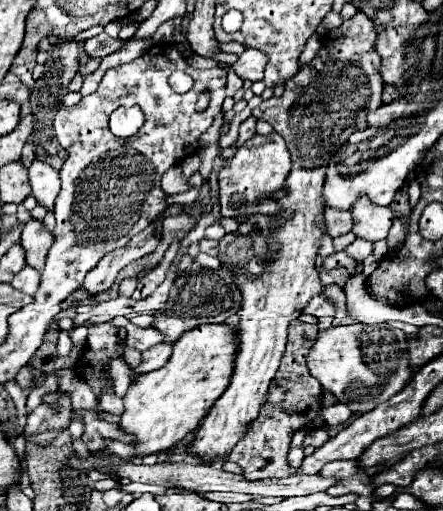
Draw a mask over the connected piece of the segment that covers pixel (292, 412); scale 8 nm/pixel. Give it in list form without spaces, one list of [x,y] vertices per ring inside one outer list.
[[[299,319],[289,323],[287,349],[283,353],[281,367],[277,369],[277,375],[269,385],[267,399],[259,409],[259,417],[247,425],[247,431],[243,433],[235,449],[229,453],[229,461],[241,465],[243,477],[249,481],[283,479],[283,477],[297,475],[297,469],[293,469],[287,463],[287,443],[291,443],[291,435],[297,429],[311,423],[321,409],[323,389],[307,369],[307,355],[317,339],[317,333],[319,333],[317,325],[309,325]]]

